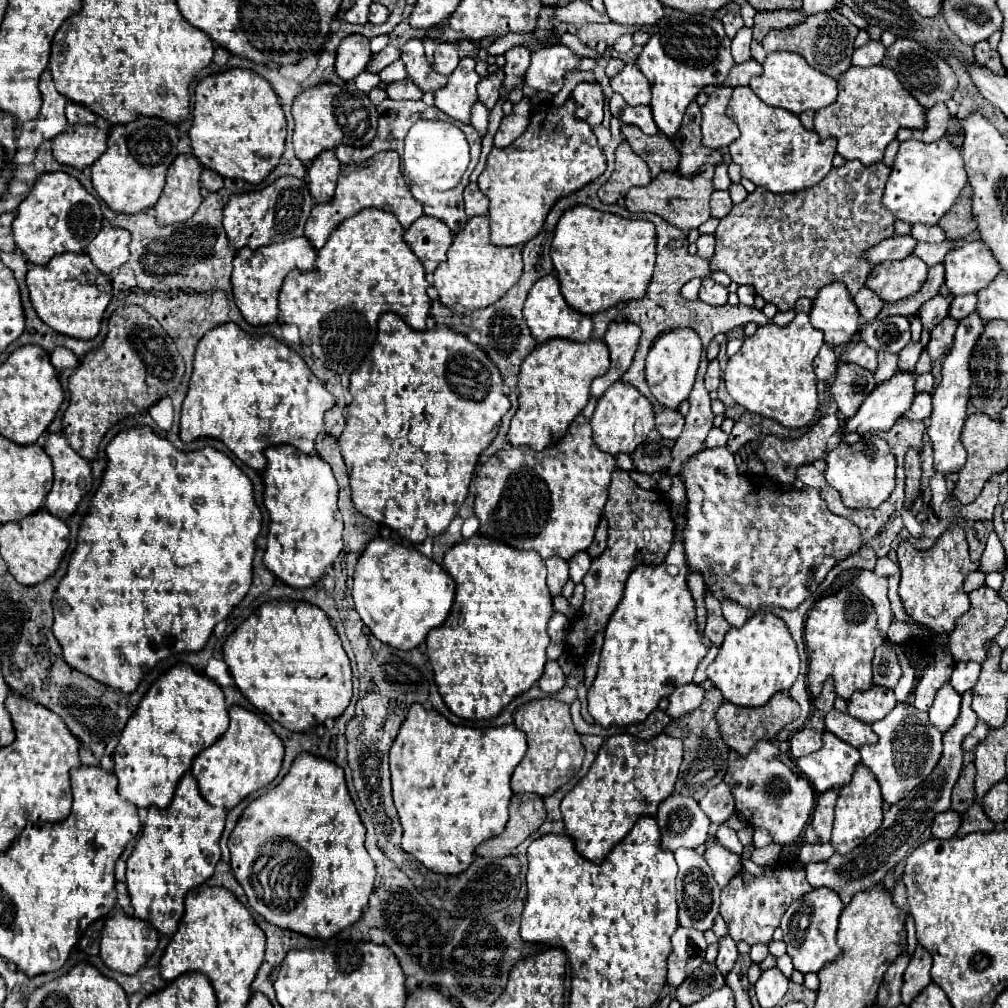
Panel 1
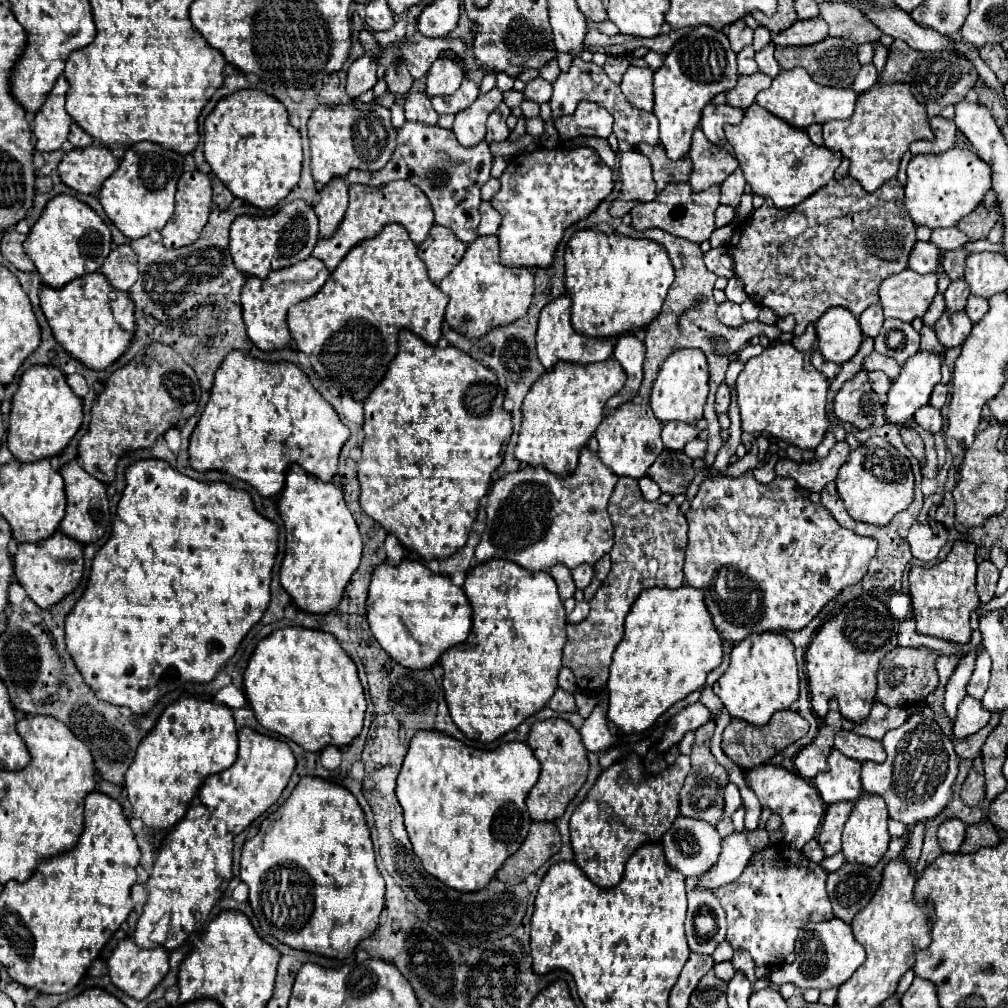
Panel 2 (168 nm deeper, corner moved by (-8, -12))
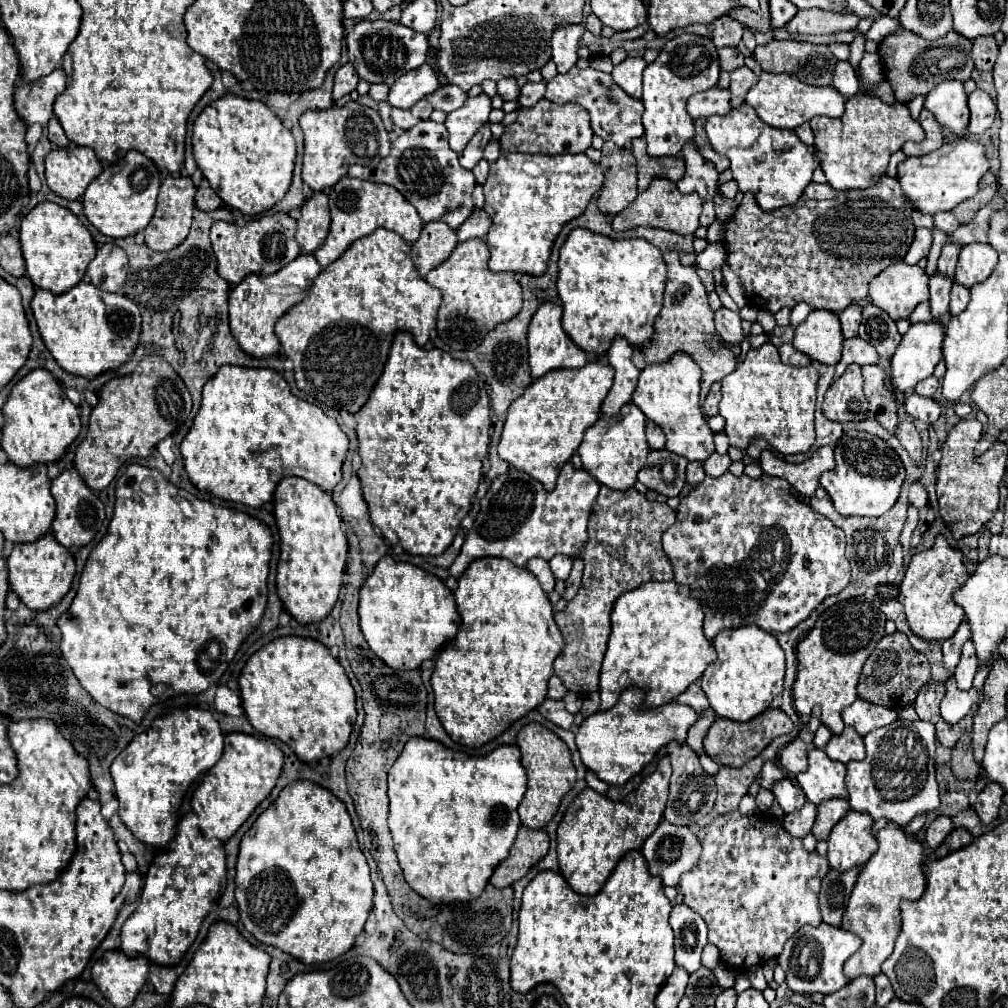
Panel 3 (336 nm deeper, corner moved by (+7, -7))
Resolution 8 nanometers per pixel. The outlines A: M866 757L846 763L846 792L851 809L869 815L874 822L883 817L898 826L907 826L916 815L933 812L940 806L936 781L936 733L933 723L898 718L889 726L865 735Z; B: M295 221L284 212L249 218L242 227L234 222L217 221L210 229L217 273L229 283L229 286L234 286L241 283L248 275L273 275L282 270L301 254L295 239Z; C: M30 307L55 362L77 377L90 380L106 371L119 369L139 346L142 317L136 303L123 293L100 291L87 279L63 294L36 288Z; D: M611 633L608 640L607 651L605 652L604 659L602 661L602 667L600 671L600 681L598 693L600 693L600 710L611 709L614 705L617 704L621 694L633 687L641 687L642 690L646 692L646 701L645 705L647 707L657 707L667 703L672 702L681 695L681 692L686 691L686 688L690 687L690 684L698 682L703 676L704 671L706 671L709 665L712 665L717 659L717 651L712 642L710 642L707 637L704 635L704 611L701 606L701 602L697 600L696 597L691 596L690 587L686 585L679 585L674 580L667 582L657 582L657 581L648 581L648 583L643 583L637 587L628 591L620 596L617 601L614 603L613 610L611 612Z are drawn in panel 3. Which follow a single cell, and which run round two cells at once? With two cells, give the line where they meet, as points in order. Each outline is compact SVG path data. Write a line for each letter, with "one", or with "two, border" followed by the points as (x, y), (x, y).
A: one
B: one
C: one
D: one

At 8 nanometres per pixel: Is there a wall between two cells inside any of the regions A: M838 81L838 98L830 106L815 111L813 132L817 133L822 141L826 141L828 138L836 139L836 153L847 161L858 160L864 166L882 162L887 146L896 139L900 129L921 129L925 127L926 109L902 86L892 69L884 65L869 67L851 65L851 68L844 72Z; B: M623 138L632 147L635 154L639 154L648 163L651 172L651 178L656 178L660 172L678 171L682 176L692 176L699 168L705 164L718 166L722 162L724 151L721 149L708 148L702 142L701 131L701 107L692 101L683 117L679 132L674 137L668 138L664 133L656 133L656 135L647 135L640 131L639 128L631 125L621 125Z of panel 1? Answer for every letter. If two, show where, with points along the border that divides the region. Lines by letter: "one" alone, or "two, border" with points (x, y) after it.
A: one
B: two, border (672, 139), (671, 141), (679, 153), (677, 170)

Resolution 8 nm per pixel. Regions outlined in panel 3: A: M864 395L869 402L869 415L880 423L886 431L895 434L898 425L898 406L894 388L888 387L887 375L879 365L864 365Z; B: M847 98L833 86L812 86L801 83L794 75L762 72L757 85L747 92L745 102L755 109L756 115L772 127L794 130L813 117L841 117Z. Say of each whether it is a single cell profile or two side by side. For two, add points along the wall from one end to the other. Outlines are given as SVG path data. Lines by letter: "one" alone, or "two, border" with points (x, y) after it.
A: one
B: one

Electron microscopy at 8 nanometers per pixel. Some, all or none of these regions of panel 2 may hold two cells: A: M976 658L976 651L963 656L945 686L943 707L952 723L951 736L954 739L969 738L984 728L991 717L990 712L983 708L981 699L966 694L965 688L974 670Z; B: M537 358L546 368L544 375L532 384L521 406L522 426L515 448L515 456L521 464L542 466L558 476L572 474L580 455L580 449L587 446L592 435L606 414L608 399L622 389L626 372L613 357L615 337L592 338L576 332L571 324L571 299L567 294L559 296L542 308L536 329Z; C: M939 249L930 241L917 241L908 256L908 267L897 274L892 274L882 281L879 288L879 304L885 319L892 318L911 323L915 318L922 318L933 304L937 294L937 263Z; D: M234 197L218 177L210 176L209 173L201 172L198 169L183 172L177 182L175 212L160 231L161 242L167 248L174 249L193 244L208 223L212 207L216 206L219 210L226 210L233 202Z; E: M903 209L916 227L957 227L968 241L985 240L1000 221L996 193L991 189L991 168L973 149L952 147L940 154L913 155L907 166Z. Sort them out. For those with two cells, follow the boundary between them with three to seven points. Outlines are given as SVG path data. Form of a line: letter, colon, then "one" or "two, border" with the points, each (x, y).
A: two, border (966, 694), (957, 707), (952, 724)
B: two, border (612, 356), (610, 355), (602, 361), (593, 363), (560, 360), (547, 369)
C: two, border (907, 268), (922, 274), (934, 273)
D: two, border (211, 176), (210, 187), (213, 205)
E: two, border (991, 189), (974, 207), (957, 226)

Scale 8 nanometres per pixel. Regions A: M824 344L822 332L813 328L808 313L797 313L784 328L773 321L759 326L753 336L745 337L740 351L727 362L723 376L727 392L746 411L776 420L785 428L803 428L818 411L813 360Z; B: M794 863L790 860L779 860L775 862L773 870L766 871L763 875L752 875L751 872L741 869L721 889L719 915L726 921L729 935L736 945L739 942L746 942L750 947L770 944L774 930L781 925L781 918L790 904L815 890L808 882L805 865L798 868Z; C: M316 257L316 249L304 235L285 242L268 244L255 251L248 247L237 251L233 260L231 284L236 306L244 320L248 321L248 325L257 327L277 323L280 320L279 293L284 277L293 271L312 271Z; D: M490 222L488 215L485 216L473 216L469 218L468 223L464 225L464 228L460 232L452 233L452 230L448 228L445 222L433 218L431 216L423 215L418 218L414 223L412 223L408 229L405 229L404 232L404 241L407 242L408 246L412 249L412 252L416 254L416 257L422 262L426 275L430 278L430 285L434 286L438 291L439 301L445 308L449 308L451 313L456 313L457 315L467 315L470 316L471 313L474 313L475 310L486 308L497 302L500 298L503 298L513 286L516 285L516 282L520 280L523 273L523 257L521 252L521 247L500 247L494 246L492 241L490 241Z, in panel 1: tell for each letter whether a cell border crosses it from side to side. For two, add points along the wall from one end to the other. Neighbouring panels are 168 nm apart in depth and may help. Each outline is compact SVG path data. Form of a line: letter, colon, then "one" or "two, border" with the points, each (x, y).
A: one
B: one
C: one
D: two, border (455, 233), (447, 249), (446, 258), (433, 270), (429, 277)

